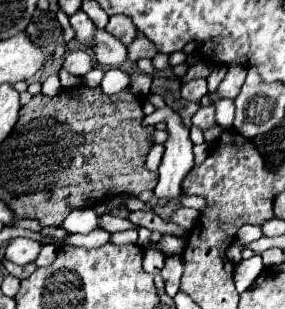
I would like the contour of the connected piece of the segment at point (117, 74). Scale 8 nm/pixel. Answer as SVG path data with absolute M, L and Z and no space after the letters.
M108 69L100 83L100 87L106 95L114 95L114 93L126 89L126 85L128 85L128 75L122 69Z

